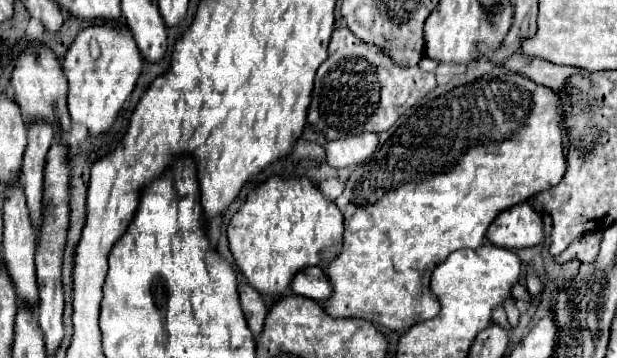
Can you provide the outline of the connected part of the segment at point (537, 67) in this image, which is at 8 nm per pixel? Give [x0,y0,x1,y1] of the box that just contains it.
[503,54,583,90]

